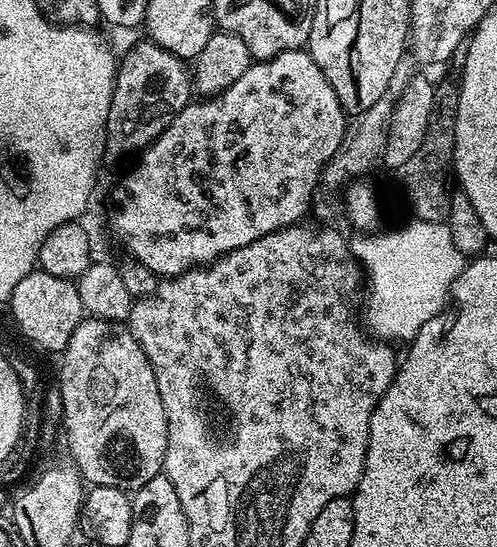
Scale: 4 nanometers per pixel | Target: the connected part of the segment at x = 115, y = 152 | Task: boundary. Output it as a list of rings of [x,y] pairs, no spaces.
[[[143,38],[140,44],[135,44],[118,61],[115,70],[115,89],[111,91],[111,105],[107,115],[107,130],[105,133],[105,152],[109,157],[119,160],[122,156],[138,154],[148,148],[173,122],[173,118],[193,100],[193,76],[188,65],[169,50],[157,46],[150,38]]]

